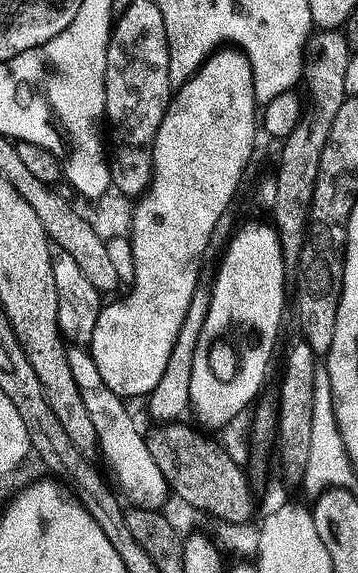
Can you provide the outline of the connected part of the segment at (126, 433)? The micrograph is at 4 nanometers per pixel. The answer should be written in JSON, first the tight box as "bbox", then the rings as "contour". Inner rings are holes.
{"bbox":[69,348,172,510],"contour":[[[71,348],[69,358],[76,386],[79,387],[80,395],[84,399],[85,406],[88,407],[93,426],[96,427],[96,433],[99,435],[100,457],[106,460],[106,465],[114,476],[113,484],[127,502],[131,501],[134,509],[165,510],[166,500],[171,500],[172,497],[170,484],[164,479],[164,471],[156,467],[156,459],[152,459],[149,440],[144,435],[142,438],[137,423],[130,418],[130,413],[126,410],[127,402],[117,397],[108,387],[108,383],[104,383],[103,377],[100,376],[100,367],[96,367],[93,357],[85,348]]]}

